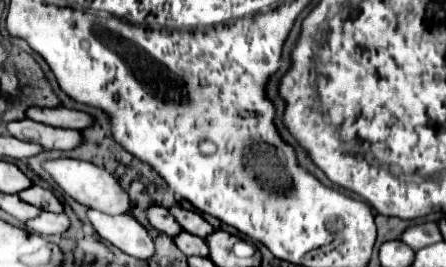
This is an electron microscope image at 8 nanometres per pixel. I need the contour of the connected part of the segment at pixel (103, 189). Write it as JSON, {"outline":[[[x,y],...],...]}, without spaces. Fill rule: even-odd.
{"outline":[[[55,158],[55,160],[43,160],[43,170],[79,204],[87,206],[87,208],[95,208],[107,214],[123,214],[129,212],[129,196],[125,190],[121,190],[119,182],[113,178],[113,174],[109,174],[107,170],[91,164],[91,162],[83,162],[83,160],[73,160],[73,158]]]}

